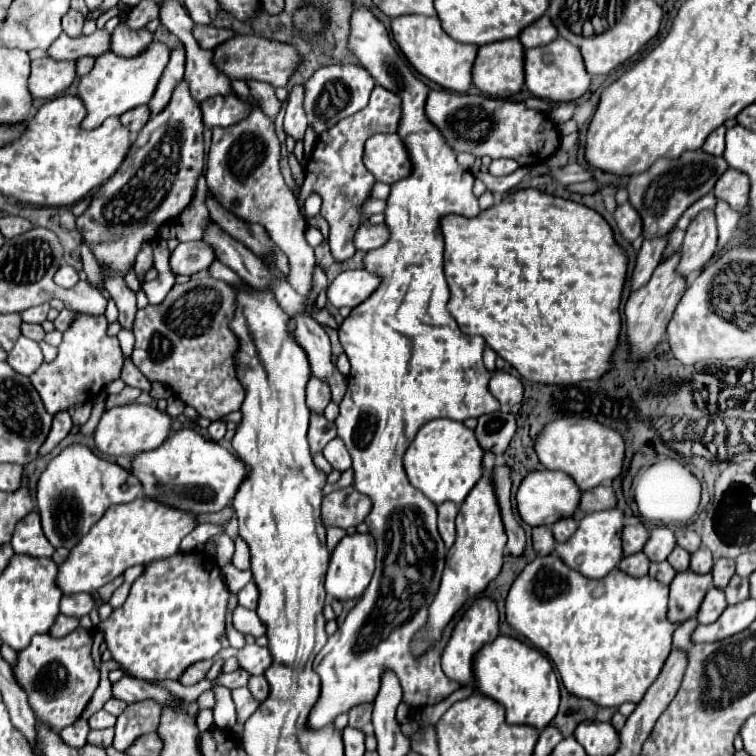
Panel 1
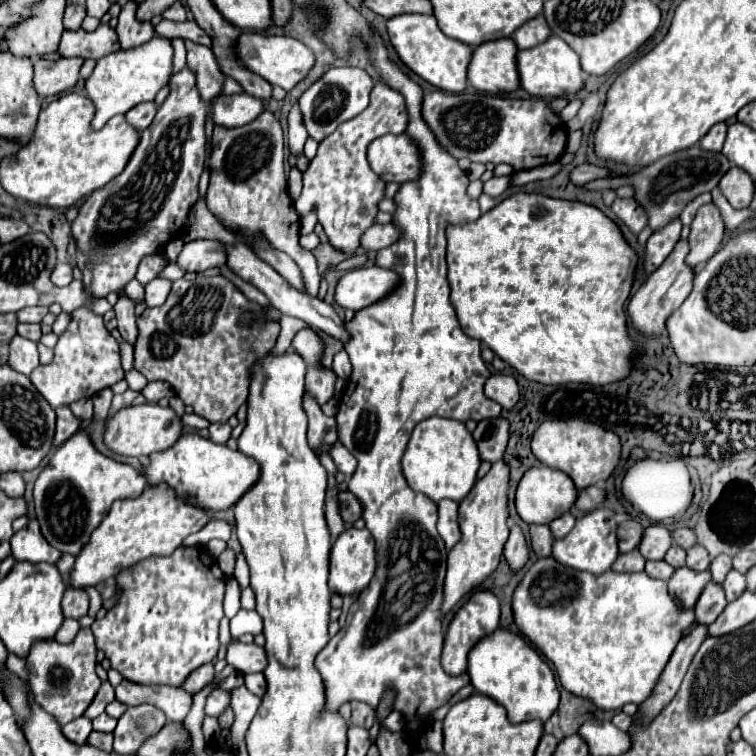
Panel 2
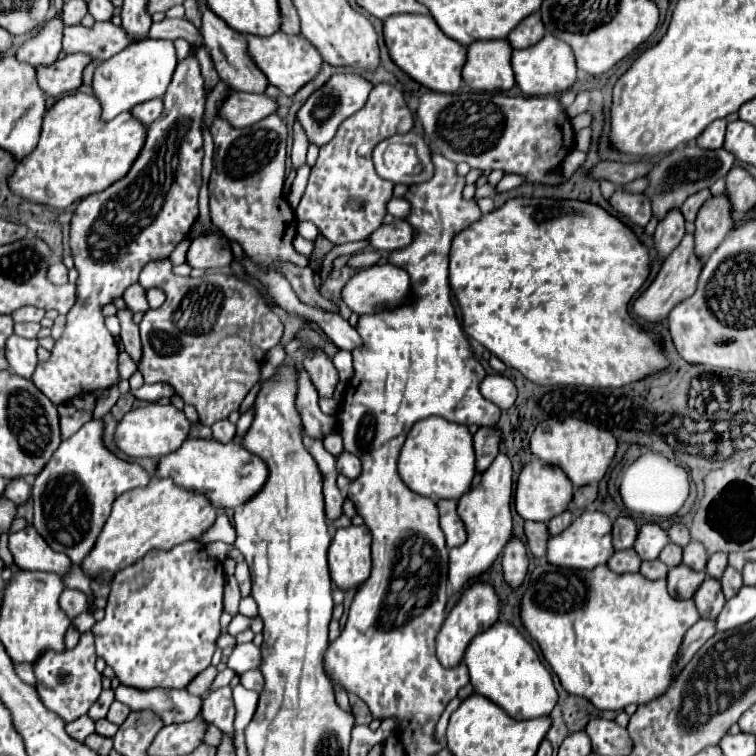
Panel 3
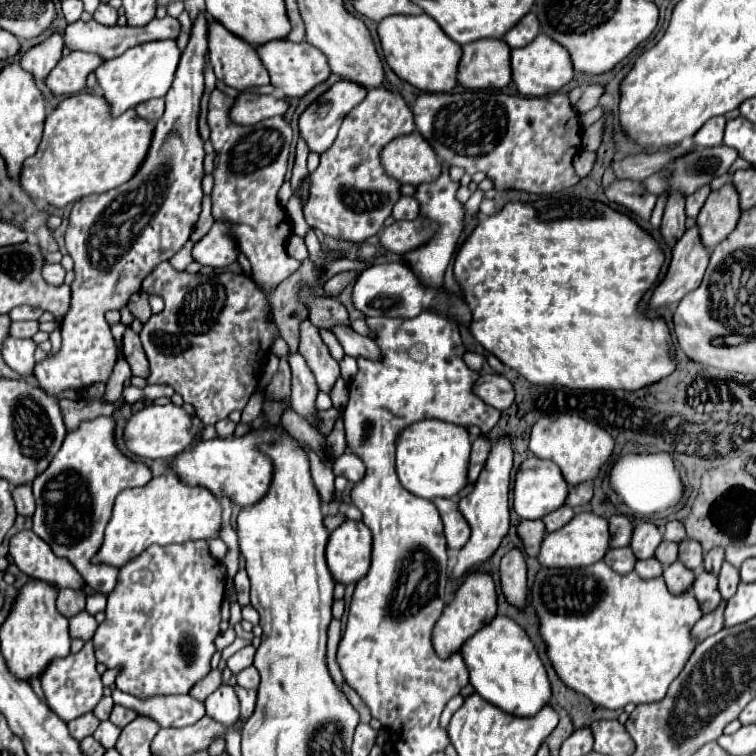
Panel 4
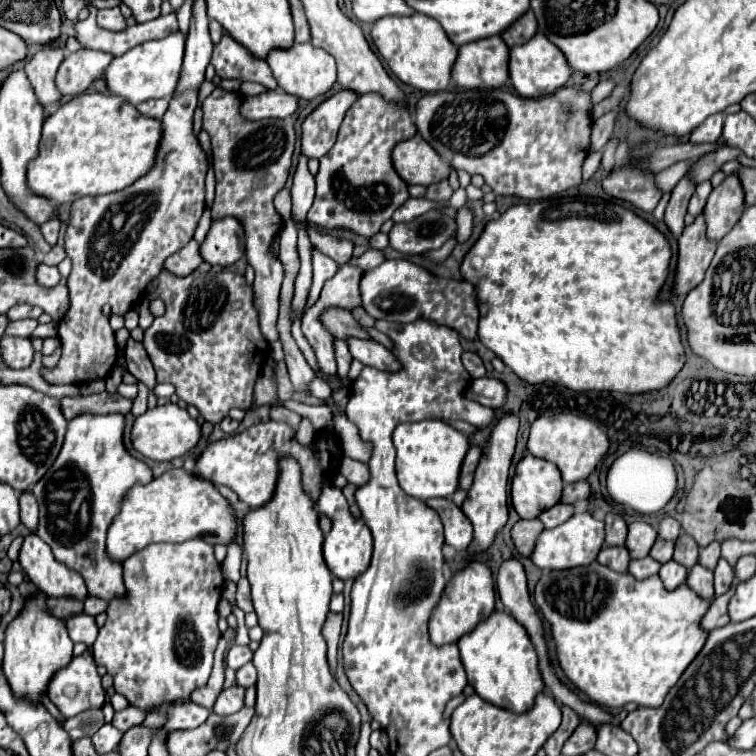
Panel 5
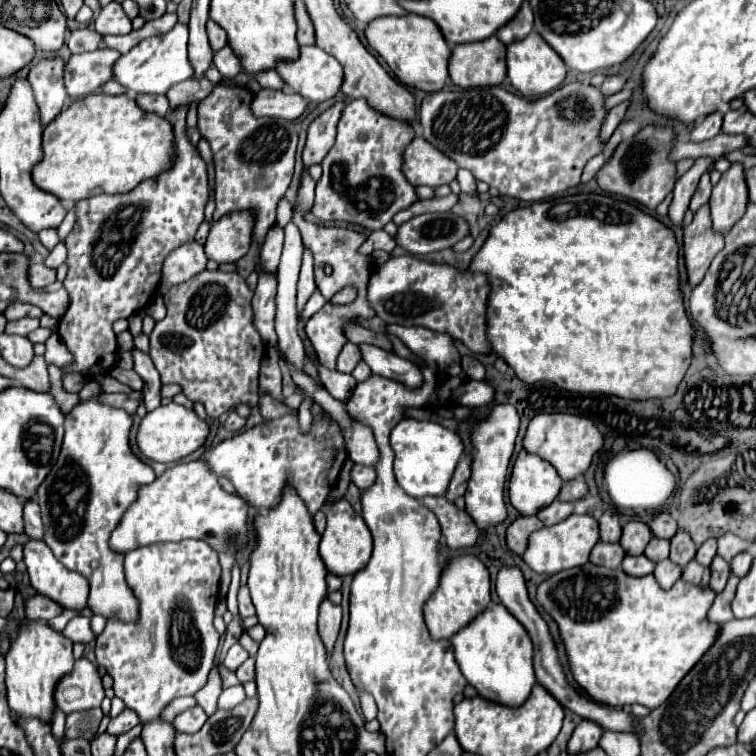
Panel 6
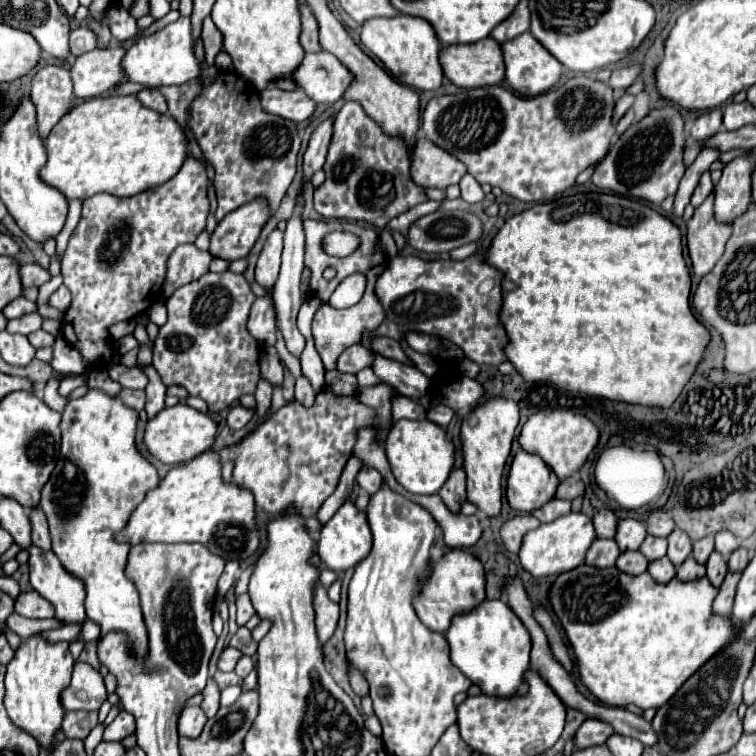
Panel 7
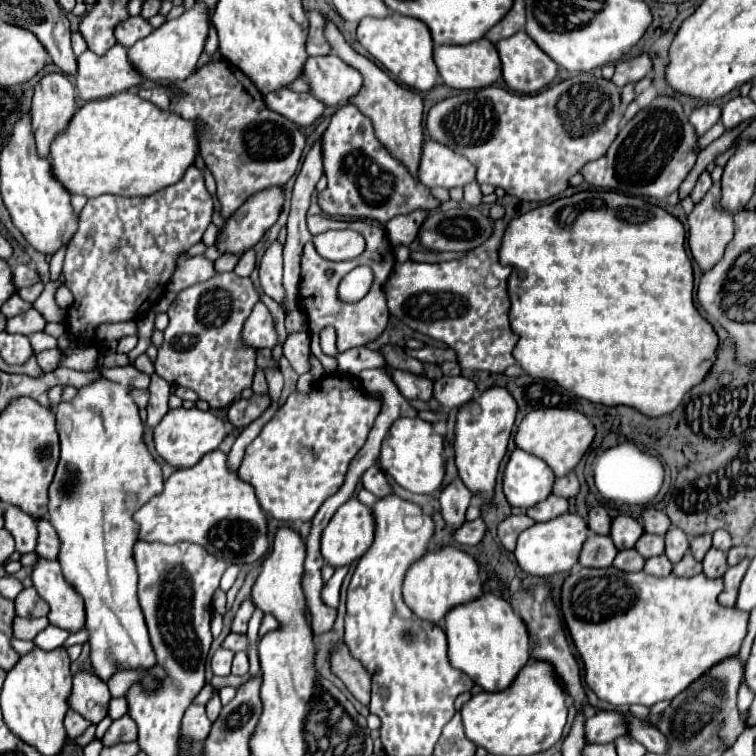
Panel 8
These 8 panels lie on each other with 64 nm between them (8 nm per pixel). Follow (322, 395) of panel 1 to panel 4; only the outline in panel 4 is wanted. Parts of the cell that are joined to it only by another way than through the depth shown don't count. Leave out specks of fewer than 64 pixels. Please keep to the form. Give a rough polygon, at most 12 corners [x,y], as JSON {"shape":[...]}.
{"shape":[[308,320],[300,332],[300,354],[316,384],[330,394],[340,376],[318,328]]}

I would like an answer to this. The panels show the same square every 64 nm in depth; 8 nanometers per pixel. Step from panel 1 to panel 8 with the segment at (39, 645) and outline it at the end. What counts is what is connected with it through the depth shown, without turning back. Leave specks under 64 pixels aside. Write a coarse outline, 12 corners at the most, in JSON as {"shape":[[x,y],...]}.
{"shape":[[94,672],[74,674],[70,708],[92,724],[108,714],[110,692]]}

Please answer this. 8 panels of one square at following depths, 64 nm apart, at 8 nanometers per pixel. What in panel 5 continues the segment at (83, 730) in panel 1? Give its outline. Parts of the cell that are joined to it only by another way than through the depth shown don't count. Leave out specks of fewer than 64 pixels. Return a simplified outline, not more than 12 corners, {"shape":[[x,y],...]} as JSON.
{"shape":[[100,710],[66,720],[72,740],[92,736],[104,724]]}

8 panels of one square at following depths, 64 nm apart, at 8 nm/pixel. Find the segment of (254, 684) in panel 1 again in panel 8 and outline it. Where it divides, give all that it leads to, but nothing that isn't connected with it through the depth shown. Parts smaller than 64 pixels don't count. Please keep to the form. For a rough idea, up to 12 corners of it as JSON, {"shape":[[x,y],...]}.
{"shape":[[236,652],[232,674],[248,674],[248,656],[246,652]]}

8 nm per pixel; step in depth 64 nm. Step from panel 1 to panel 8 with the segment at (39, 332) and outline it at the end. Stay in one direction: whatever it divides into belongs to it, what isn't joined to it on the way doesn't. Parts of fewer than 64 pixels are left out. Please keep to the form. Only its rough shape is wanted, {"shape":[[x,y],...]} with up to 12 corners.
{"shape":[[34,308],[10,318],[6,330],[28,336],[46,320]]}

